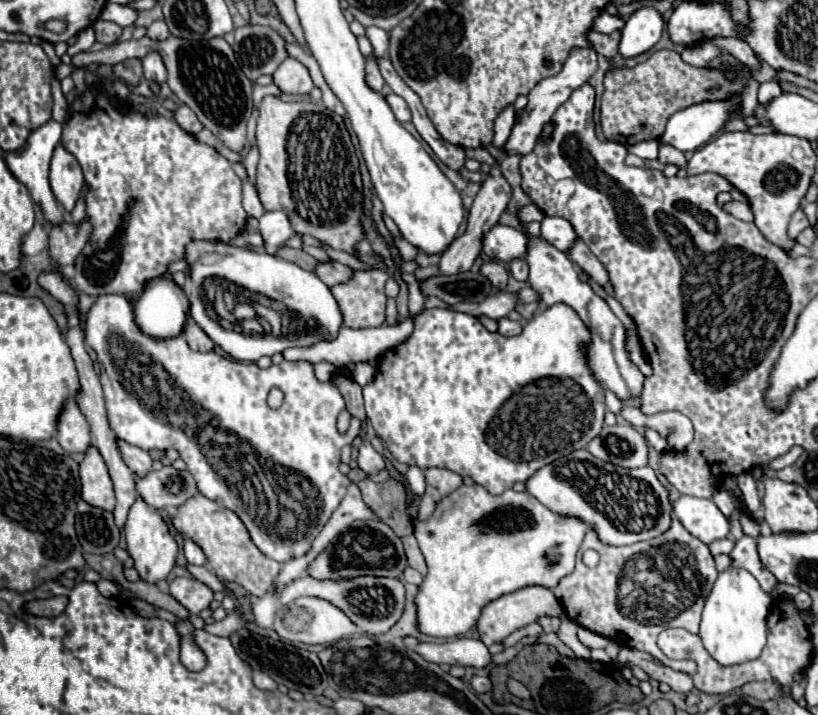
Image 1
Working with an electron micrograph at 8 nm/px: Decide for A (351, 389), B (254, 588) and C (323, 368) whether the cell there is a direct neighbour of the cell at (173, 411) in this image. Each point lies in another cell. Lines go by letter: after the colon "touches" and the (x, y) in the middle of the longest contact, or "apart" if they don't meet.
A: touches (341, 393)
B: touches (243, 525)
C: touches (318, 377)

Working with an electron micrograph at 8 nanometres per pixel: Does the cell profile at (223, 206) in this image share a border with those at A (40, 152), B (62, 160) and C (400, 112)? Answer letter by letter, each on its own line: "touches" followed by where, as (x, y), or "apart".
A: touches (61, 134)
B: touches (76, 162)
C: apart

